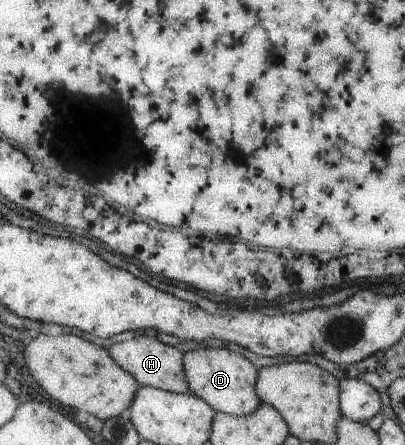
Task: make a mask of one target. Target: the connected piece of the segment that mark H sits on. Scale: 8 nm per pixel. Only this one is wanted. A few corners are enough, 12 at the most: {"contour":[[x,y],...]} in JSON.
{"contour":[[150,336],[107,354],[138,386],[187,393],[183,353]]}

